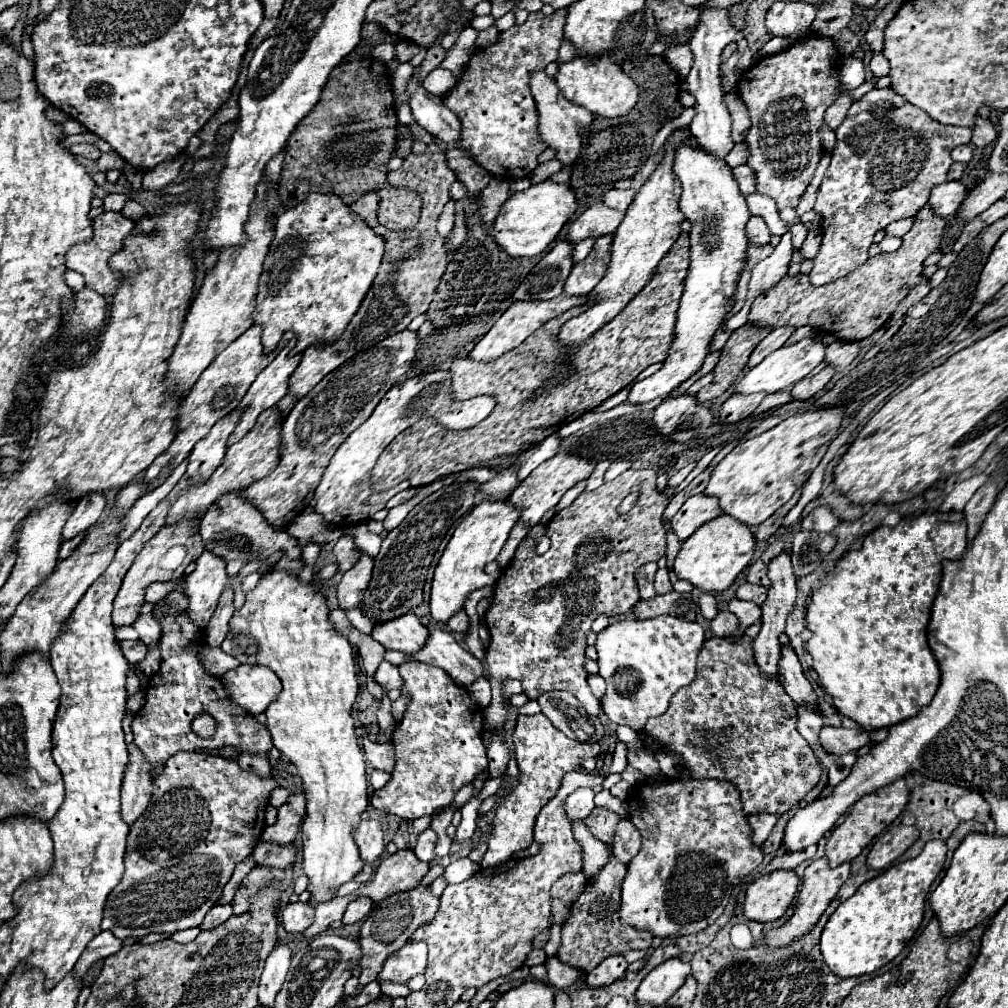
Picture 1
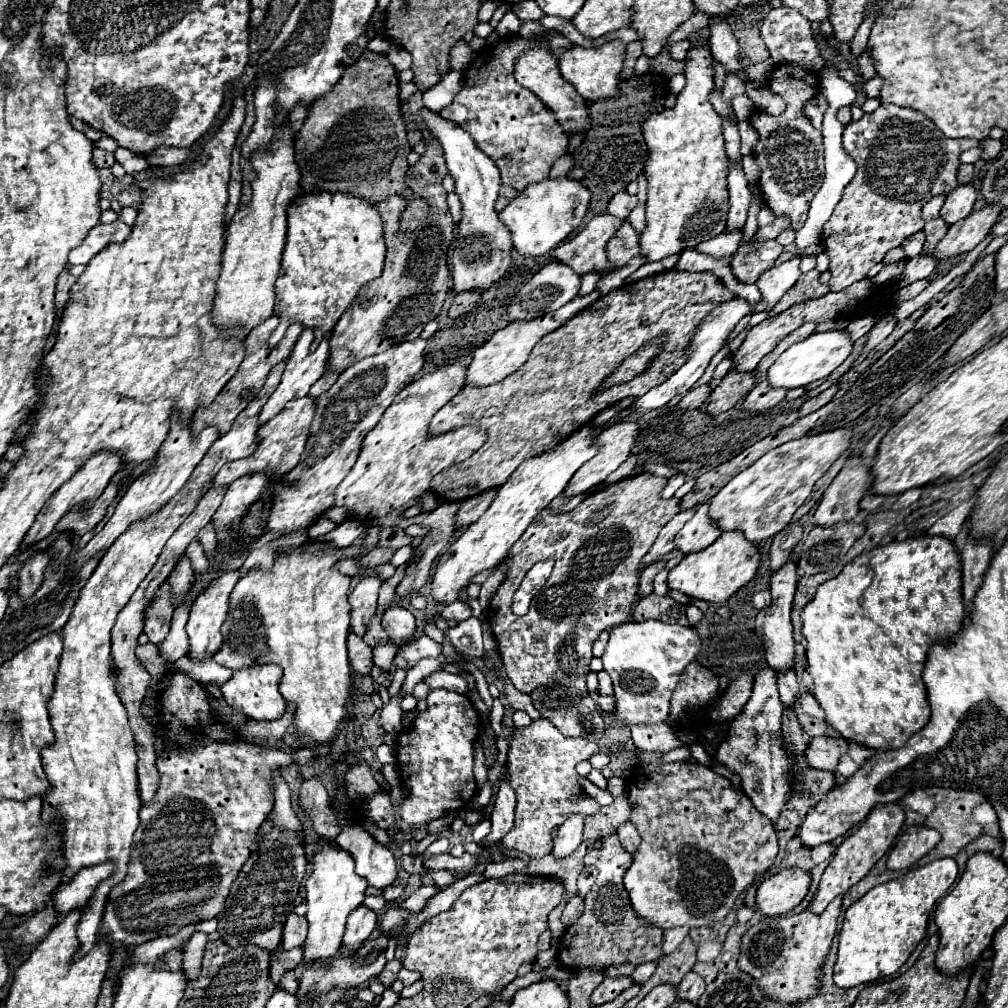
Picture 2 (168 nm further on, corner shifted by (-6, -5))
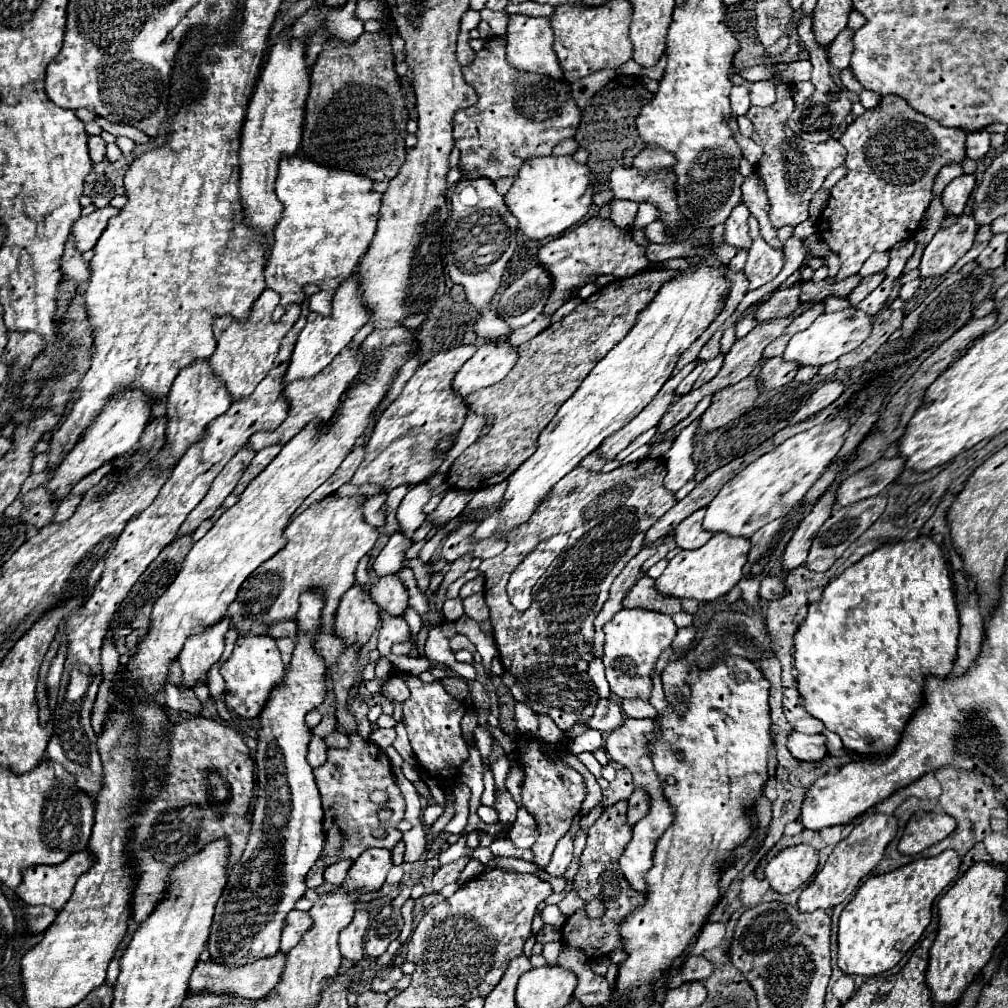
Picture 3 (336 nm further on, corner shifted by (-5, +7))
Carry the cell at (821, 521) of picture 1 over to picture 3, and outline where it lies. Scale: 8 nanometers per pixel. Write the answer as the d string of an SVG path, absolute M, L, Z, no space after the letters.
M901 456L883 458L883 460L875 460L871 468L863 468L847 476L835 492L835 506L847 506L879 494L899 476L899 472L903 470L903 464L905 464L905 458Z

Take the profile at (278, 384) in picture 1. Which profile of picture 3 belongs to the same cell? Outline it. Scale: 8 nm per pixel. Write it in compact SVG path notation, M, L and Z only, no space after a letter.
M357 274L349 276L339 286L339 292L335 294L335 310L331 316L319 316L315 312L311 312L307 316L307 324L297 338L297 344L295 344L293 354L291 354L291 362L289 362L289 368L285 372L283 384L289 384L289 382L301 380L301 378L313 378L327 364L331 364L331 360L351 342L351 338L367 322L367 308L359 296L359 286L357 286L355 278L357 278Z

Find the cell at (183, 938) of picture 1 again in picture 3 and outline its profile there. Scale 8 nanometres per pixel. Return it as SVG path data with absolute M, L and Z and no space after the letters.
M277 952L275 956L265 956L259 958L251 964L245 966L225 966L223 964L215 964L213 960L199 960L199 964L195 966L193 974L191 974L191 982L189 982L189 992L223 992L223 994L231 994L231 996L243 996L243 998L251 998L257 1000L259 996L267 996L267 992L271 992L271 988L275 988L275 980L279 980L279 976L283 974L283 960L287 960L285 952Z

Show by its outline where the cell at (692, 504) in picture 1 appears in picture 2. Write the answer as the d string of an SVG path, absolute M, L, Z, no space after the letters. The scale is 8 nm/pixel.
M702 504L696 508L692 520L688 520L684 528L676 534L674 546L682 554L702 552L704 548L714 544L720 534L722 532L718 528L712 528L712 522L708 520L708 504Z

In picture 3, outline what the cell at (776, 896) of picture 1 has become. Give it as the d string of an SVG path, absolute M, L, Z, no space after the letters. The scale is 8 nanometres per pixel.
M793 846L779 852L765 868L765 878L779 894L789 894L807 884L819 864L819 854L811 846Z

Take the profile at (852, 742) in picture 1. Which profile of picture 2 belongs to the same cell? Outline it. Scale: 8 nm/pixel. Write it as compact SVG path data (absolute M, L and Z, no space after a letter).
M818 736L810 740L808 748L804 750L804 756L810 768L836 770L840 756L846 752L848 752L848 742L844 742L842 738Z

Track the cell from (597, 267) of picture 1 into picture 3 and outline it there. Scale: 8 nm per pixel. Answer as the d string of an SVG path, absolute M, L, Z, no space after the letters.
M611 200L611 222L621 230L631 230L637 216L637 202L631 200Z

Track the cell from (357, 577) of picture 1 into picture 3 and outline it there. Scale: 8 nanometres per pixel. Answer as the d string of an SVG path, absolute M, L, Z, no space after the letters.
M351 586L337 608L335 614L335 634L343 636L347 644L365 644L379 622L379 606L363 590L363 586Z

